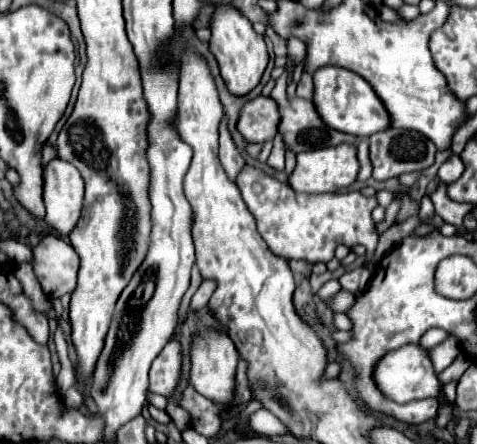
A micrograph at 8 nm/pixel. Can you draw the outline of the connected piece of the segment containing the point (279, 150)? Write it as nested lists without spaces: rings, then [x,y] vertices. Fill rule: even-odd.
[[[278,133],[273,141],[273,148],[270,156],[267,159],[267,164],[276,169],[284,170],[285,169],[285,143],[283,137]]]

